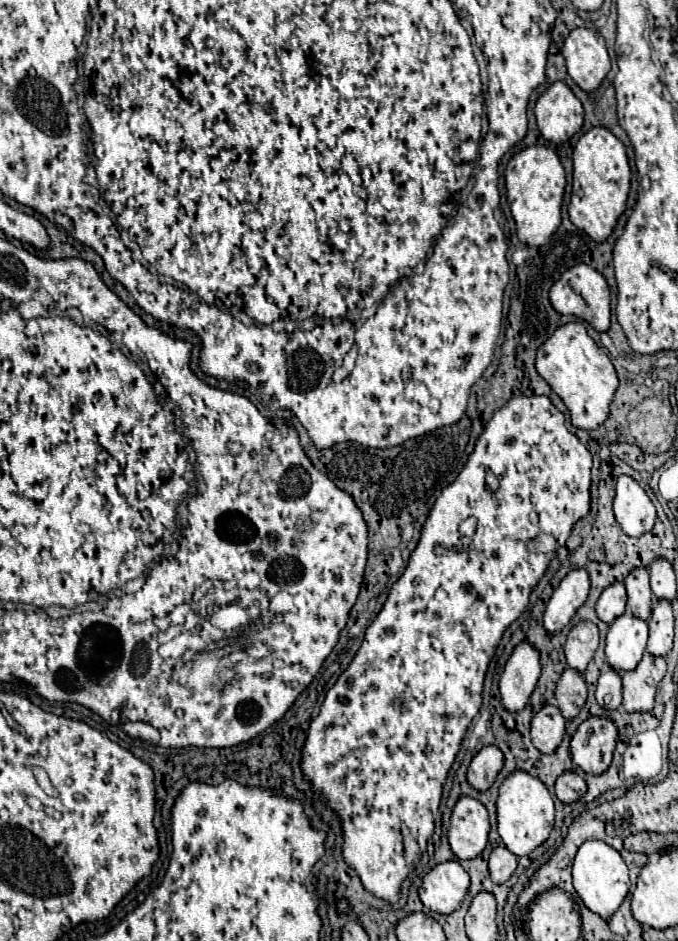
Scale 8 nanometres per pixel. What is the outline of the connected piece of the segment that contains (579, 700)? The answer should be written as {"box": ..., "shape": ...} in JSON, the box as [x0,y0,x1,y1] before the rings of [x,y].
{"box":[555,667,587,721],"shape":[[[567,667],[557,683],[555,699],[557,699],[557,707],[559,707],[561,715],[567,721],[575,719],[587,699],[587,685],[585,685],[583,675],[579,671]]]}

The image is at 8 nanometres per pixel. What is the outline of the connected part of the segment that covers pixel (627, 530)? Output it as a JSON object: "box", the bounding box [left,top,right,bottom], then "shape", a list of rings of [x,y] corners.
{"box":[613,475,657,537],"shape":[[[621,475],[617,481],[613,511],[623,533],[629,537],[641,537],[649,533],[657,519],[655,505],[641,489],[641,485],[629,475]]]}

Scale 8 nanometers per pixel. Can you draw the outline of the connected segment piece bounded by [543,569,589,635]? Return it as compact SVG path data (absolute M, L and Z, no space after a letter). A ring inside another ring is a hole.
M585 569L569 571L569 575L555 589L547 603L543 627L549 635L559 635L565 625L573 619L577 609L585 603L589 595L589 575Z

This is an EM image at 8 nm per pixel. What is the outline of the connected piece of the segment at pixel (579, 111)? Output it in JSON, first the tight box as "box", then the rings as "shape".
{"box":[535,81,583,143],"shape":[[[557,81],[537,99],[535,117],[547,141],[565,143],[583,127],[583,105],[565,83]]]}

